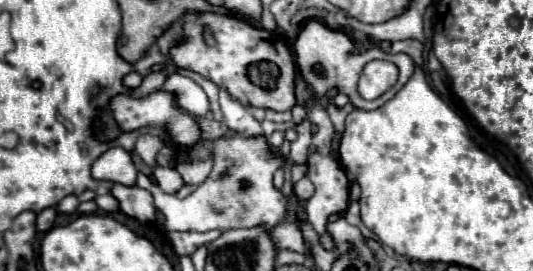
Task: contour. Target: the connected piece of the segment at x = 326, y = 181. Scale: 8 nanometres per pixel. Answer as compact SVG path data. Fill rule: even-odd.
M312 153L308 157L308 173L306 177L314 183L316 191L314 195L306 201L306 215L310 225L314 227L314 231L318 233L318 241L324 249L332 251L334 249L334 239L330 237L330 233L326 231L328 225L328 217L334 213L340 213L348 207L348 177L346 171L342 169L342 165L332 157L332 155L322 155L322 153Z

